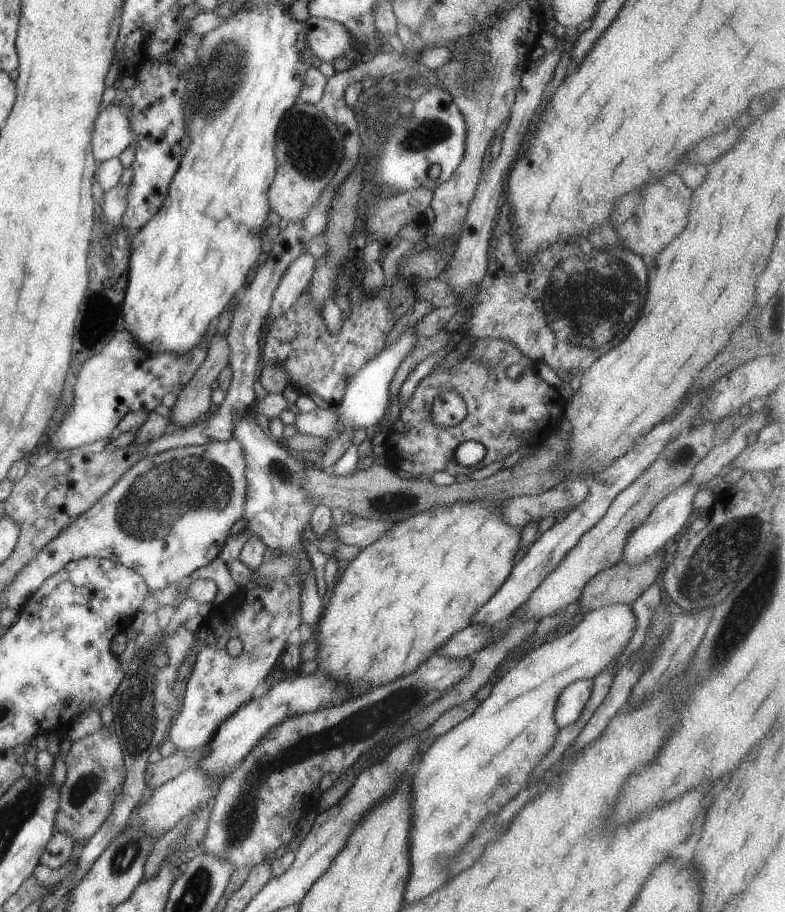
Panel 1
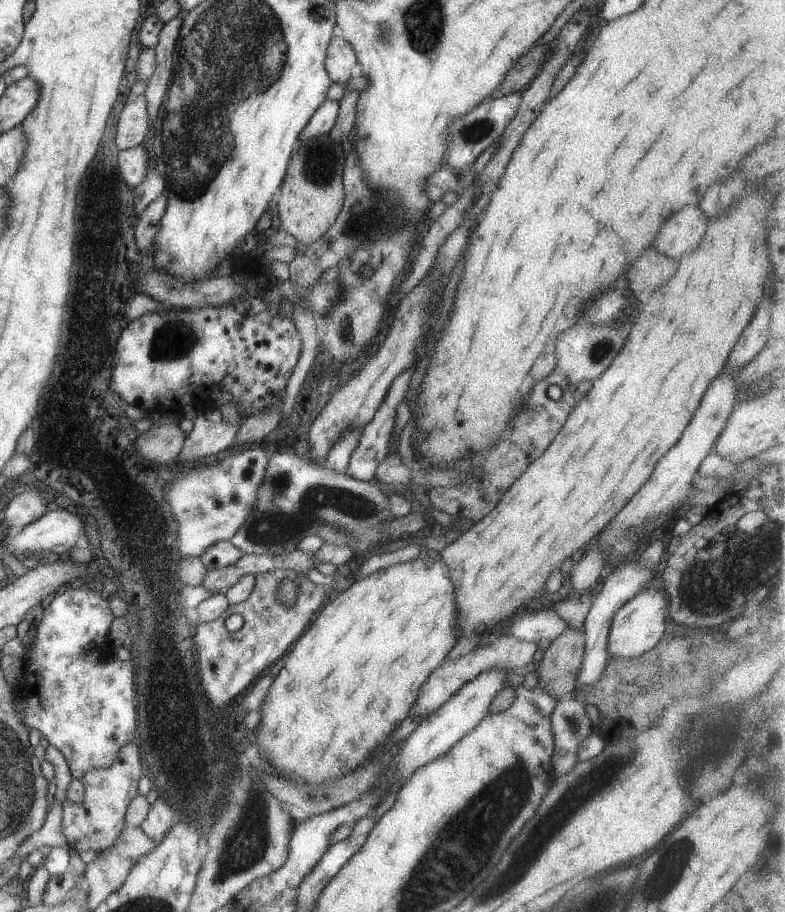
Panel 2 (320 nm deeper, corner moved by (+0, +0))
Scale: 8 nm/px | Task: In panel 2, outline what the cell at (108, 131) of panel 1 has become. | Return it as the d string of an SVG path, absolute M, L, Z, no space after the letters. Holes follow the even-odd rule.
M129 94L119 112L117 130L115 130L115 146L124 151L142 143L150 129L146 111L146 100L143 95Z

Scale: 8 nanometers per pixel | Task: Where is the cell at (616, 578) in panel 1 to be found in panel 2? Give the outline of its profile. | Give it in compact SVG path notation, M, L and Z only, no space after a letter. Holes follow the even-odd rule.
M568 626L549 643L537 662L537 684L557 702L572 694L583 651L583 629L575 631Z

